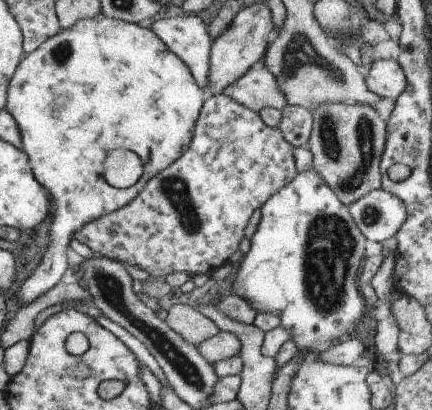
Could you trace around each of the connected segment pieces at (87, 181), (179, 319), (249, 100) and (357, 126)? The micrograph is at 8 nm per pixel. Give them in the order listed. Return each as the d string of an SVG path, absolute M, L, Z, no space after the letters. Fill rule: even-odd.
M93 17L85 20L77 20L73 26L69 26L67 29L60 29L57 34L50 36L41 42L33 52L23 54L21 60L17 63L17 66L9 80L9 84L6 90L6 102L4 109L11 114L11 118L15 120L17 124L17 130L19 130L19 138L21 138L22 151L27 155L29 168L31 169L33 178L47 190L47 194L53 203L53 219L49 228L49 244L47 249L41 256L40 264L33 270L31 276L29 276L21 288L13 296L13 301L19 303L19 306L25 306L29 304L31 300L35 300L37 296L45 294L47 290L53 288L55 284L61 280L63 272L67 270L67 246L69 246L69 240L73 237L75 232L78 232L81 226L85 226L88 222L93 222L95 218L103 216L103 214L111 214L114 210L119 210L121 206L125 206L127 202L131 202L137 193L144 187L144 184L150 180L152 176L155 176L157 172L161 172L163 168L167 168L187 146L189 146L189 140L193 136L193 128L195 126L195 120L201 110L201 104L206 99L207 94L205 90L200 86L197 86L193 76L189 74L187 66L181 62L180 58L177 58L175 54L171 54L160 38L157 38L151 30L137 26L135 23L128 23L117 19L110 19L105 17L103 20L94 20ZM115 148L127 148L127 150L133 150L141 162L143 162L143 176L127 190L117 190L117 188L111 188L105 180L103 180L103 160L105 160L105 154L115 150Z
M176 304L167 309L165 322L171 330L185 340L187 344L196 347L205 339L211 338L219 330L215 323L205 318L198 310L191 306Z
M262 61L251 66L241 78L227 86L223 95L256 113L263 108L282 110L286 105L285 96Z
M323 102L309 110L312 129L307 147L311 151L313 172L331 188L335 198L348 207L361 196L379 189L378 164L385 144L386 126L367 104L329 104Z

